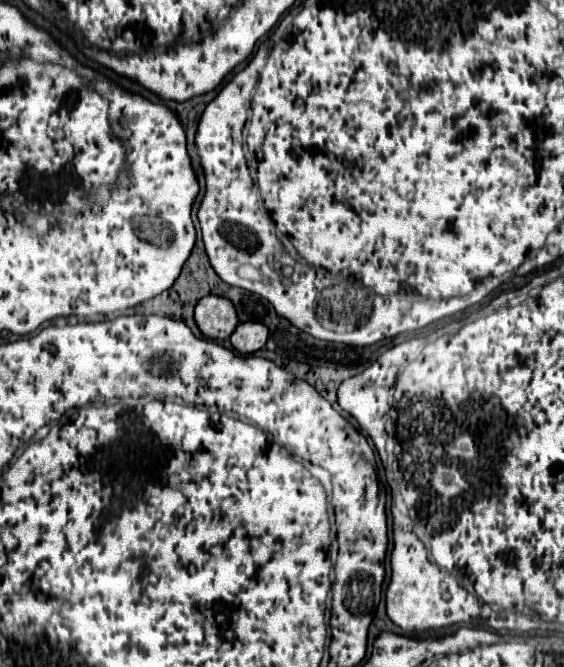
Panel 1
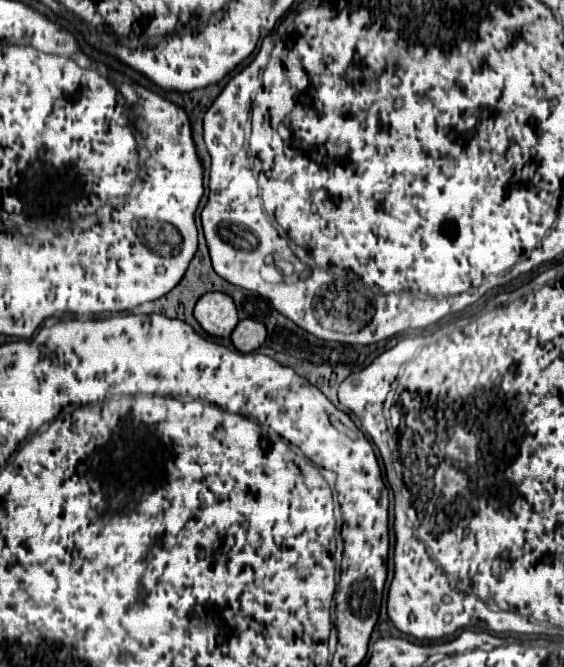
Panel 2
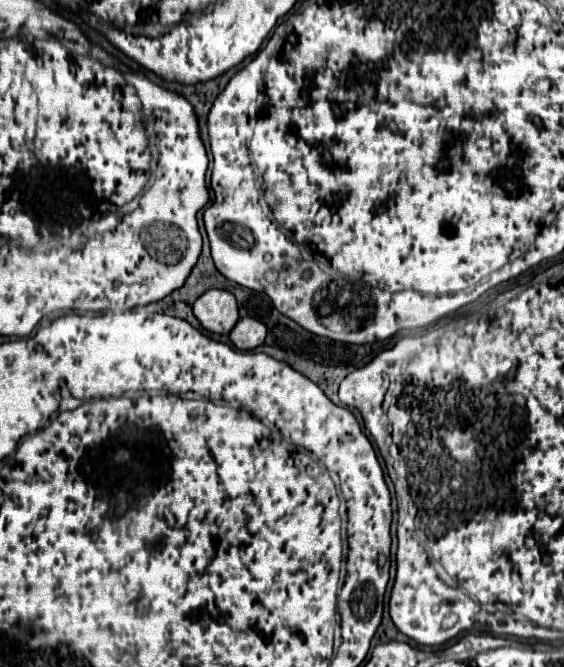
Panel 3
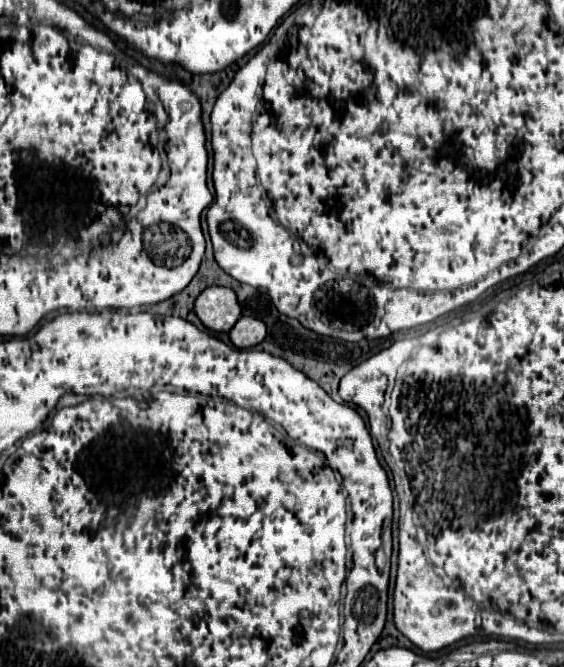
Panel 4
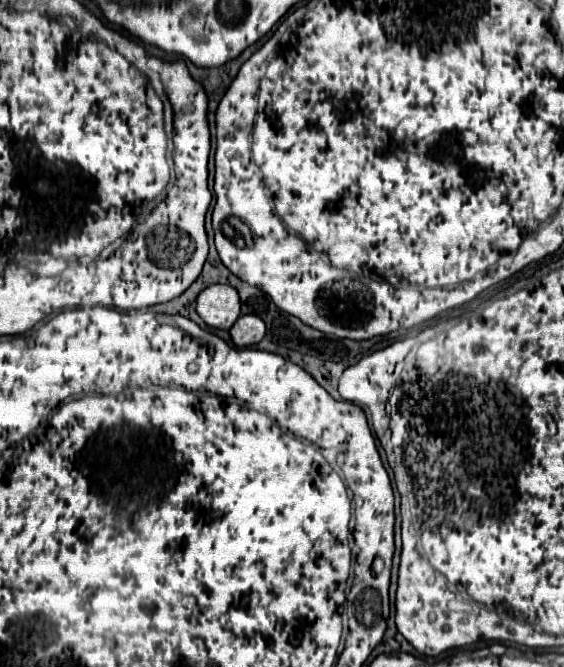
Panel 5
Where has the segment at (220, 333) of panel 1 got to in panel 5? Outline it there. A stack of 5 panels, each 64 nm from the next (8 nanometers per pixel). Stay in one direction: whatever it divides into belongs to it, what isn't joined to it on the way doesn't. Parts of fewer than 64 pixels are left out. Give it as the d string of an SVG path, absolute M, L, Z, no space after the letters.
M224 284L208 286L196 300L196 312L210 328L230 330L240 316L240 298L236 288Z

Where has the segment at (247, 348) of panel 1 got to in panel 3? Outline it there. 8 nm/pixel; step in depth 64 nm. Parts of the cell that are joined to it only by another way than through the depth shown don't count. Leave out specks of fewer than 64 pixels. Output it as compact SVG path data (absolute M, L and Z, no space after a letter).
M242 318L230 332L230 340L238 350L254 350L264 344L266 326L254 318Z

